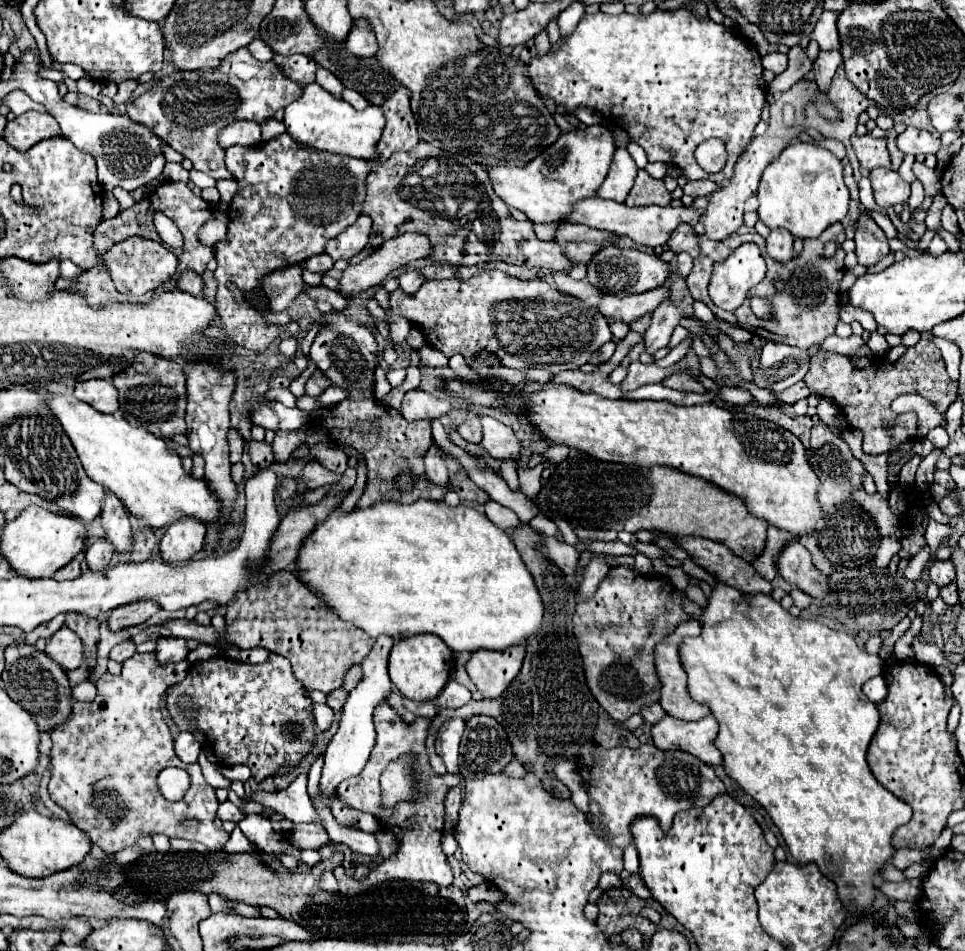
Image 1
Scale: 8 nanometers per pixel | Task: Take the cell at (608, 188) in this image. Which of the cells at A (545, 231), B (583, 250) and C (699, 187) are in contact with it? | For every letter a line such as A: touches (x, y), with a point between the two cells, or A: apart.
A: apart
B: apart
C: apart

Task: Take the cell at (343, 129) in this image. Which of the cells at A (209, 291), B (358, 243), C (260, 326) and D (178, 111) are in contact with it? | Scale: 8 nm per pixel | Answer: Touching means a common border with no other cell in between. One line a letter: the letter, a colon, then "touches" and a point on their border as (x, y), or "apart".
A: apart
B: apart
C: touches (327, 150)
D: touches (294, 99)

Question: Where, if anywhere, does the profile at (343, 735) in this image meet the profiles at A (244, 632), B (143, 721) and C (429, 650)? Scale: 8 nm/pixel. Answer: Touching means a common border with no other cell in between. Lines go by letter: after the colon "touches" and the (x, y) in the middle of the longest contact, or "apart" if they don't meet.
A: touches (369, 652)
B: apart
C: touches (388, 669)

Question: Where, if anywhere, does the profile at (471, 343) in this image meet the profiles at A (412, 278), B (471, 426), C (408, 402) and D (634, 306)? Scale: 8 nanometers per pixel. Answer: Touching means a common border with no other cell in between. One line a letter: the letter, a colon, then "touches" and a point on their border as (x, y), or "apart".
A: touches (415, 292)
B: apart
C: apart
D: touches (603, 314)

